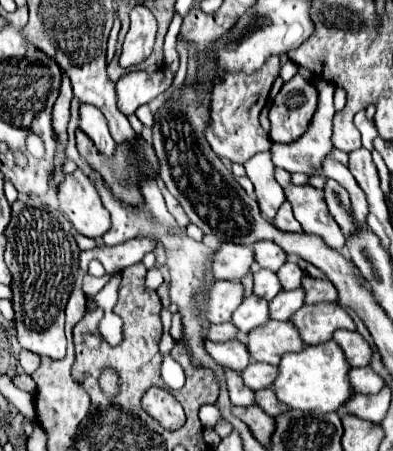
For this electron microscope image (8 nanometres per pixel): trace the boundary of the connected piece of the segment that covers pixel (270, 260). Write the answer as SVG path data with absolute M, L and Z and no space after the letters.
M271 241L255 243L253 251L255 251L255 263L261 269L269 269L269 271L277 271L285 263L285 257L287 257L285 251Z

